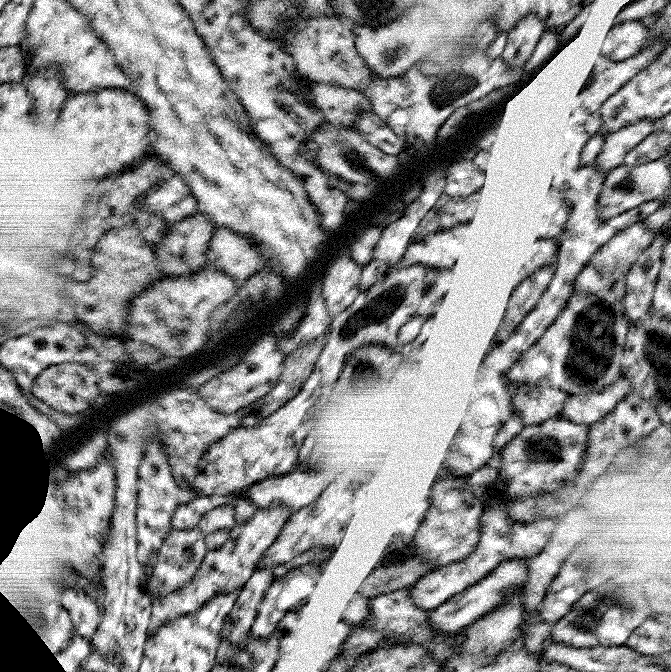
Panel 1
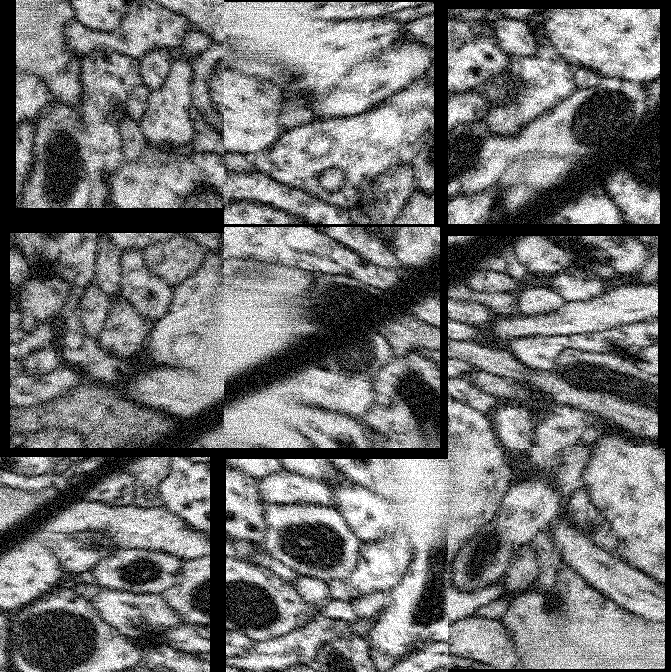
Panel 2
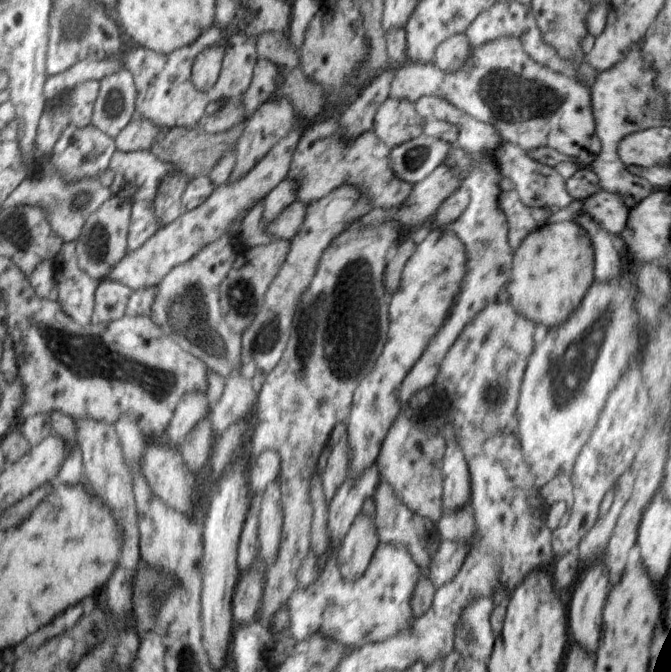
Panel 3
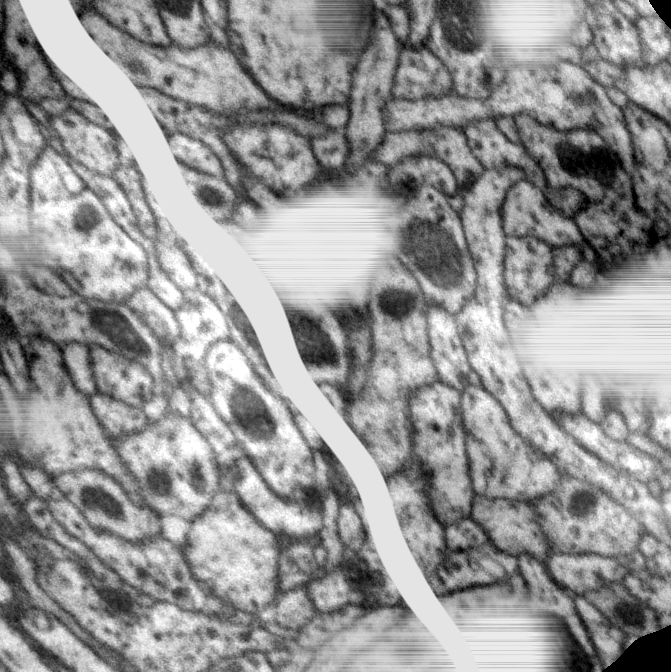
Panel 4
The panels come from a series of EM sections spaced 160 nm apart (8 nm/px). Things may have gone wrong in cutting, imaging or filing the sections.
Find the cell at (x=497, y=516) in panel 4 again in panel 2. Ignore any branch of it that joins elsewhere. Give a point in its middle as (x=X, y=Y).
(x=123, y=332)

